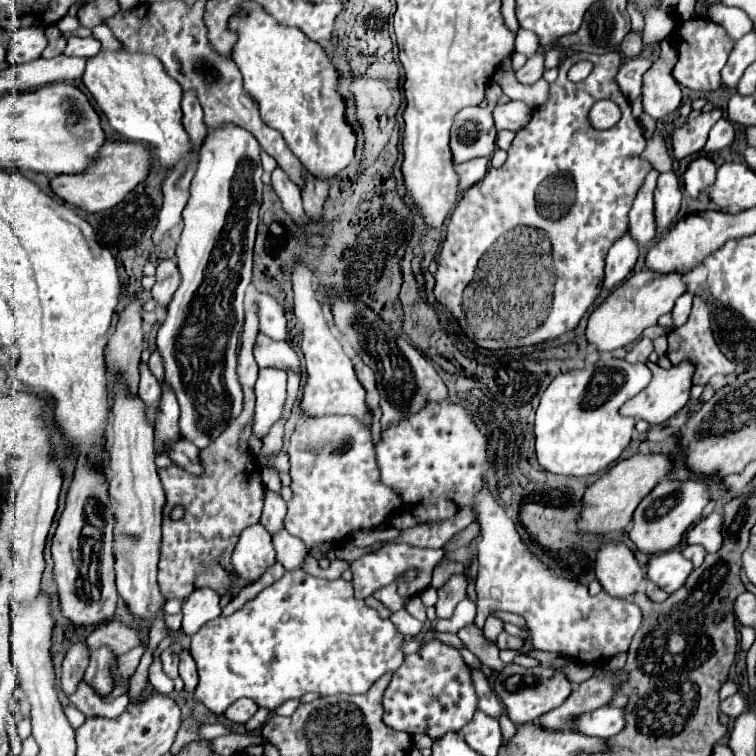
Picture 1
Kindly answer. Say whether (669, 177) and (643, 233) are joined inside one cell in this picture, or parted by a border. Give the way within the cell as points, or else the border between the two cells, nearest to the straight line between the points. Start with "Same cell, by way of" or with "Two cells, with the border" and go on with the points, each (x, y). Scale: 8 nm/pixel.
Two cells, with the border (656, 238), (656, 223), (654, 216), (653, 195), (655, 189), (657, 188), (657, 179), (659, 178), (659, 175), (661, 173)

